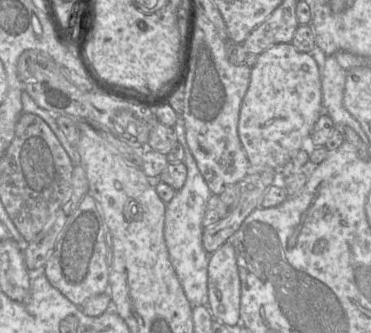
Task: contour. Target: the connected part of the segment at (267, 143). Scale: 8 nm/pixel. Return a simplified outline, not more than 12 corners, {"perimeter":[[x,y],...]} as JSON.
{"perimeter":[[291,43],[258,55],[238,136],[279,169],[323,113],[320,67]]}

